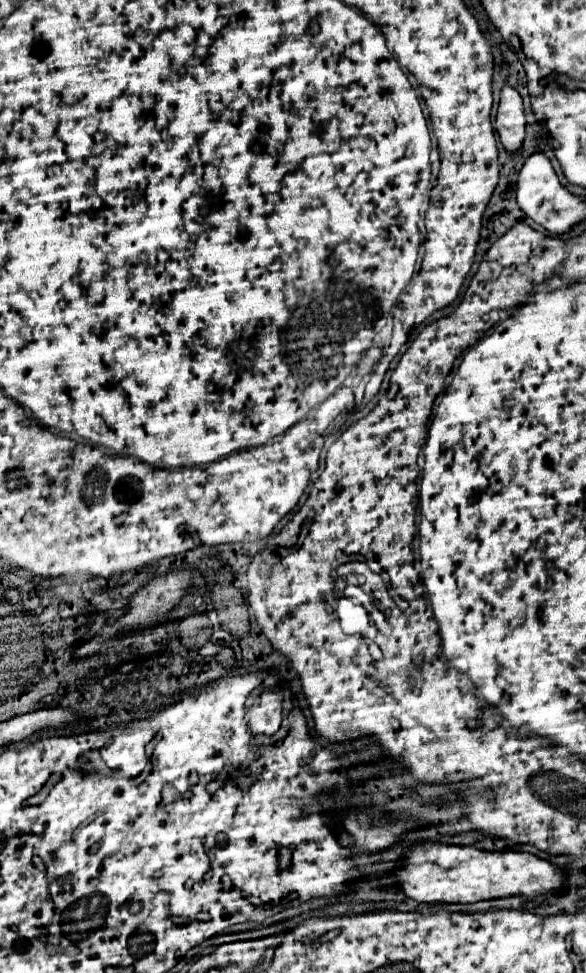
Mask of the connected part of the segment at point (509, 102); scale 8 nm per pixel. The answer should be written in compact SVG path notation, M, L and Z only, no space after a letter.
M511 86L501 90L501 102L497 110L495 130L503 148L509 154L515 154L525 140L525 114L523 114L523 100L519 92Z

